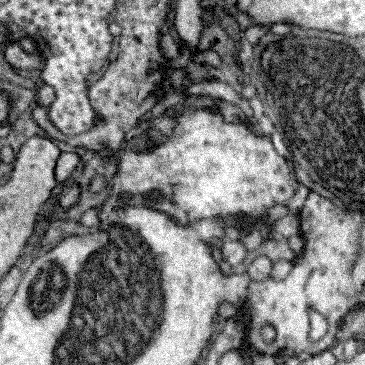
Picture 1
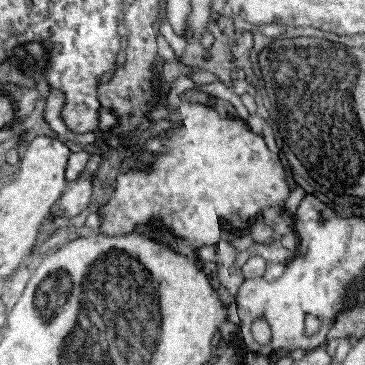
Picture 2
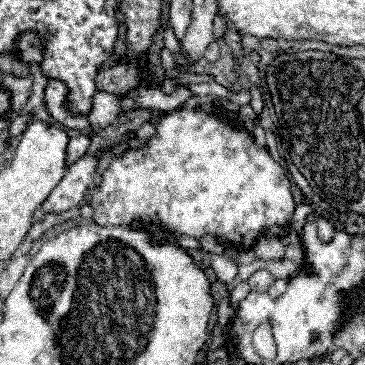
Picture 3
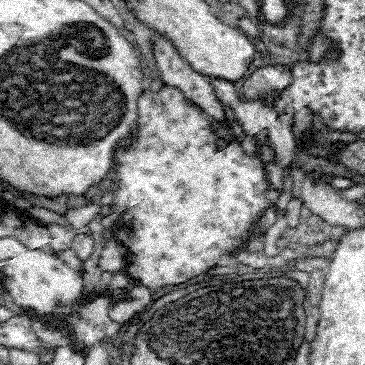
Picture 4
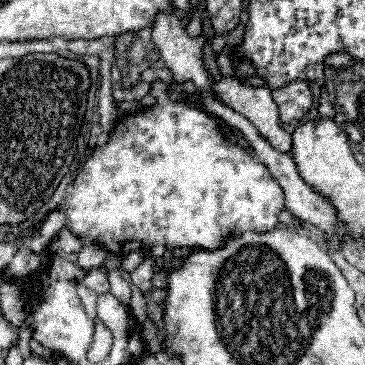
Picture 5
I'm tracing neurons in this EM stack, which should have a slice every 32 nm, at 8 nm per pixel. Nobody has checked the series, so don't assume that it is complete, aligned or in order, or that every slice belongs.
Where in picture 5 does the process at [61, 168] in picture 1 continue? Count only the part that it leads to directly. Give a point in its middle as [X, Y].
[255, 103]

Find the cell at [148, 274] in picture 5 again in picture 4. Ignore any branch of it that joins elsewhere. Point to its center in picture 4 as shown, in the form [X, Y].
[77, 219]

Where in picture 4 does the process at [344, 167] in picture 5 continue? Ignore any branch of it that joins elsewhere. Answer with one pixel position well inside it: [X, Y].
[214, 50]

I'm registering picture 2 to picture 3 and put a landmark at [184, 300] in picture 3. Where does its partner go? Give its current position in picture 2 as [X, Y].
[187, 312]

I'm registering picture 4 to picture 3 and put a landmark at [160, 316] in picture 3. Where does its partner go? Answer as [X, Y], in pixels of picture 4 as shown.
[44, 149]

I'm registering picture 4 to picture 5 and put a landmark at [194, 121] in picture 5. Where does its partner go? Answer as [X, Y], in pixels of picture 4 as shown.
[254, 172]

